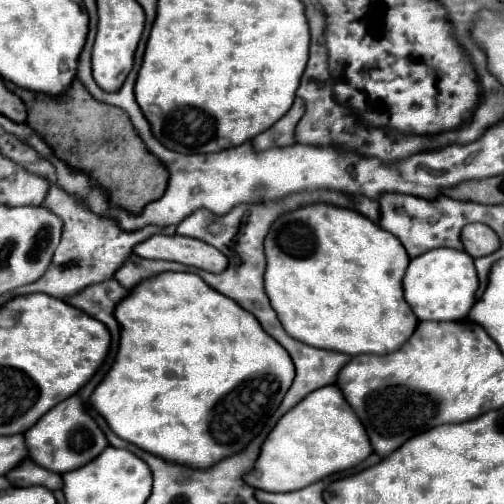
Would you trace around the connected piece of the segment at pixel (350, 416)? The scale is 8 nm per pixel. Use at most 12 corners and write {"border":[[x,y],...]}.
{"border":[[336,385],[290,409],[246,483],[298,491],[370,439]]}

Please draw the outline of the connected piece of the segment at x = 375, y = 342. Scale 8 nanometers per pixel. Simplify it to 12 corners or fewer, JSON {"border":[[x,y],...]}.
{"border":[[282,215],[266,295],[294,339],[388,355],[410,257],[364,215]]}

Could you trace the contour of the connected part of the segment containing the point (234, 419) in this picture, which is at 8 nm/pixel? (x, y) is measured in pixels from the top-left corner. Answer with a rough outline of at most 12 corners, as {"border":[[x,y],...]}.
{"border":[[194,273],[118,303],[90,403],[210,469],[294,383],[258,319]]}

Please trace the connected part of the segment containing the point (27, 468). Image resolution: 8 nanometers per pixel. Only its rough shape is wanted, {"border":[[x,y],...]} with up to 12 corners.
{"border":[[26,459],[8,475],[14,487],[62,489],[62,475]]}

